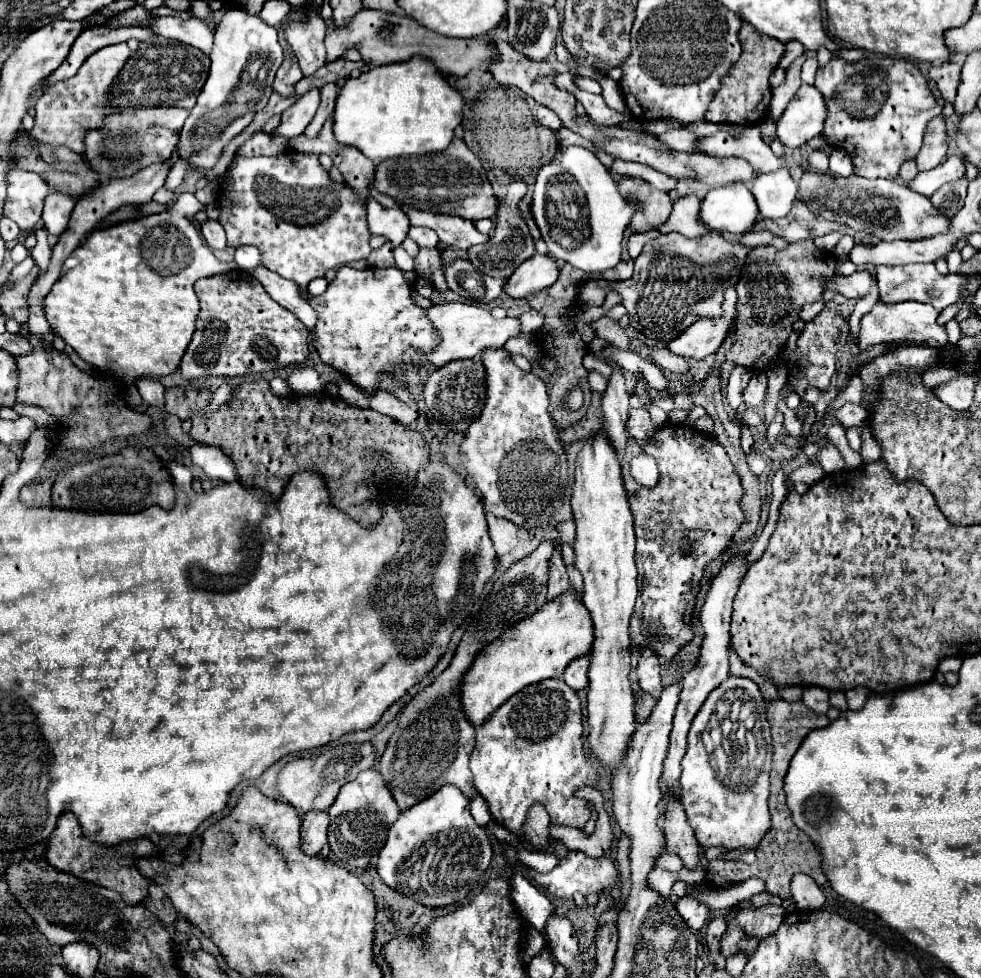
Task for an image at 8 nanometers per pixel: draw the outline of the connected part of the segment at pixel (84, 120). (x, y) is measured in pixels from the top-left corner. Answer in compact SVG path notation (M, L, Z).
M126 42L112 44L106 48L100 48L94 52L78 70L76 76L68 80L60 80L54 84L44 84L44 92L40 100L36 102L36 124L26 136L32 144L44 144L44 146L66 146L72 152L82 154L84 152L84 136L90 130L102 128L108 114L118 112L110 104L110 90L120 74L120 68L128 62L130 48Z

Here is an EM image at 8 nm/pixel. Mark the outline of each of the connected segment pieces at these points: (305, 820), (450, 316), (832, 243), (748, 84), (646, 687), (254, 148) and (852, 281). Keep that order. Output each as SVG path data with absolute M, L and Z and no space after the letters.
M308 812L302 816L300 840L302 850L308 856L318 856L318 852L326 846L326 830L328 830L328 812Z
M446 302L446 304L436 304L426 312L430 322L438 328L442 342L438 348L430 354L430 364L434 366L444 366L452 360L464 360L464 358L474 358L480 354L484 348L500 348L508 338L514 338L520 334L520 318L494 318L488 310L482 310L480 306L474 304L460 304L460 302Z
M834 231L826 236L815 237L813 242L821 250L826 249L826 251L832 251L841 237L842 234L840 232Z
M742 22L742 28L738 32L738 40L742 44L742 56L732 66L732 70L722 78L722 86L716 92L716 96L710 102L710 108L706 112L706 122L750 126L750 124L758 124L760 120L764 120L770 110L772 92L770 92L768 78L774 72L774 68L778 66L786 48L782 42L754 32L748 22Z
M656 656L640 658L640 662L636 666L636 676L638 676L638 684L644 692L652 694L654 698L660 696L662 682L660 682L660 662Z
M256 132L238 152L236 158L240 156L278 156L280 152L286 152L288 146L280 140L272 140L270 134Z
M856 270L852 276L832 276L824 282L824 288L834 288L846 298L864 298L872 288L872 274L866 270Z

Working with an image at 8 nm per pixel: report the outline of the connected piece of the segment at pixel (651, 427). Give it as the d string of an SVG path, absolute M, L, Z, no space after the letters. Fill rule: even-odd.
M638 408L638 410L630 410L630 420L628 420L628 432L630 436L644 448L644 444L648 444L648 440L652 438L652 432L660 430L662 426L654 424L648 410Z

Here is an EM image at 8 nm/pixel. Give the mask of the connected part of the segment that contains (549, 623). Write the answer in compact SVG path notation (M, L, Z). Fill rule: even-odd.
M566 592L562 598L548 602L546 606L548 608L540 608L536 614L532 614L532 618L514 624L508 628L508 632L490 642L462 676L460 706L468 716L468 722L474 726L482 726L492 712L496 712L524 686L546 678L560 678L570 660L590 653L594 640L592 619L584 604L574 598L574 592Z

